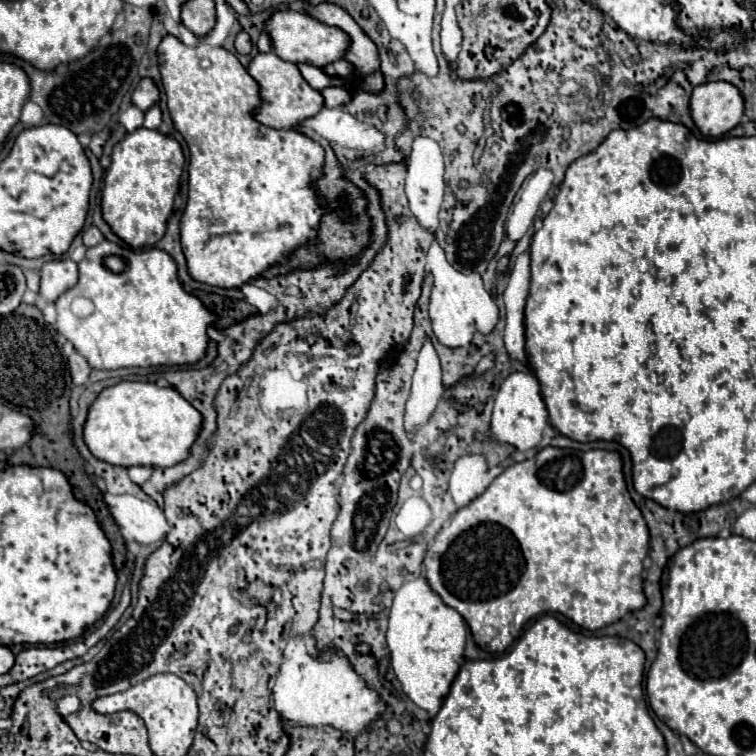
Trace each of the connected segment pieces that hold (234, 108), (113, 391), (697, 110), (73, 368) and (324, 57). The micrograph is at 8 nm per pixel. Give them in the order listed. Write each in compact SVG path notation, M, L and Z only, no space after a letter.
M165 35L161 39L161 45L157 47L157 57L159 57L159 71L161 71L161 81L163 81L163 89L167 95L167 107L169 107L171 119L173 119L173 127L183 135L183 139L187 141L187 147L189 147L189 199L187 199L187 207L181 217L181 247L183 247L183 253L187 259L189 275L195 281L215 285L215 287L227 287L227 289L241 287L251 277L261 275L269 265L277 265L279 261L283 261L283 257L293 247L305 243L309 237L315 237L319 217L323 215L323 211L321 211L315 191L311 189L309 183L313 179L313 169L321 169L321 165L323 165L323 149L315 141L311 141L309 137L305 137L293 129L281 129L281 131L267 129L265 125L257 123L251 117L251 111L259 105L259 87L257 87L255 79L251 79L247 75L245 67L237 61L237 57L233 53L229 53L227 49L213 47L203 41L195 47L187 47L177 37Z
M119 381L105 387L91 403L83 423L83 441L99 461L131 467L171 467L189 455L199 429L201 413L175 389L143 381Z
M715 81L693 89L691 117L703 137L723 137L743 117L743 97L731 83Z
M73 353L69 357L69 371L71 371L71 377L73 377L73 383L75 385L85 385L89 381L91 367L85 361L85 357L81 357L79 353Z
M291 9L271 13L271 17L265 21L263 29L271 37L273 53L277 57L281 57L283 61L291 61L291 63L309 63L315 67L323 67L327 63L341 59L347 45L349 45L349 37L341 29L323 25L315 17L305 15L305 13L297 13Z

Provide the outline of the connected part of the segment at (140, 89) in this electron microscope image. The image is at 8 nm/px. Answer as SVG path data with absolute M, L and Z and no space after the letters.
M141 79L131 95L133 105L141 111L149 111L157 103L157 99L159 99L159 91L151 79Z

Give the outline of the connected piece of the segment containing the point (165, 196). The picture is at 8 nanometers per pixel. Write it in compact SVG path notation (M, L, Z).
M139 127L113 147L111 167L105 171L105 185L101 191L101 211L111 231L131 249L153 247L167 227L167 219L173 211L175 193L179 191L179 179L183 173L185 157L181 145L161 135Z

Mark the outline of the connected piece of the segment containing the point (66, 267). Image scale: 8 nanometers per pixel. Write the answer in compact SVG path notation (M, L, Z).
M51 259L41 267L41 285L37 307L43 309L49 303L55 303L65 291L77 283L77 263L71 259Z

